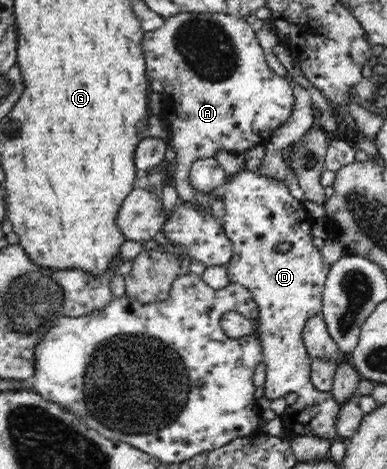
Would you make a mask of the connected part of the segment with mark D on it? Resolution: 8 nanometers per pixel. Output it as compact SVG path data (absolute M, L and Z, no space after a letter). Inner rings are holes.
M243 169L238 175L226 180L224 185L220 185L215 194L222 196L224 200L226 214L222 223L234 246L234 256L227 266L229 283L238 283L248 289L258 308L258 317L246 318L242 326L236 326L236 322L226 320L222 328L224 328L226 336L230 336L231 339L241 339L248 335L258 337L260 349L262 349L262 363L266 367L266 382L262 386L265 398L271 402L277 398L285 398L287 394L296 393L296 402L288 406L282 416L284 438L289 441L290 438L306 436L306 434L313 434L320 438L332 438L337 434L334 424L336 424L336 416L338 416L341 406L336 403L331 392L318 391L311 383L311 362L313 360L306 352L303 343L303 330L306 324L322 312L323 290L331 268L313 242L314 238L310 230L314 224L314 218L305 210L303 201L299 201L288 193L286 185L278 183L276 179L258 175L256 170ZM283 242L288 242L290 250L277 251L277 245Z

